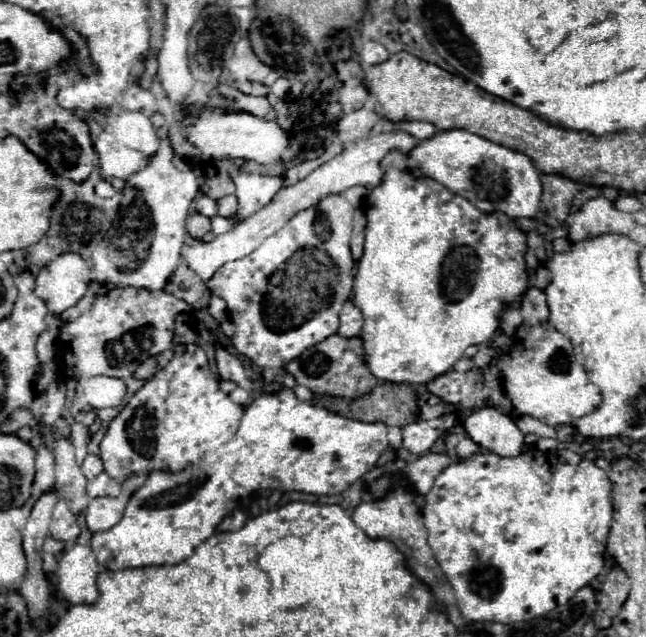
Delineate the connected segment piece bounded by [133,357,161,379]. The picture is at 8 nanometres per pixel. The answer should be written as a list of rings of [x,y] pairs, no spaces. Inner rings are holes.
[[[153,357],[153,359],[145,361],[143,365],[139,365],[139,369],[133,373],[133,377],[137,377],[137,379],[149,379],[155,373],[157,367],[161,367],[161,357]]]

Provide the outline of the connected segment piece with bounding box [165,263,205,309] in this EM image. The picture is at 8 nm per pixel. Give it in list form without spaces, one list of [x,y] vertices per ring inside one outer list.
[[[179,263],[175,273],[171,275],[171,279],[167,281],[165,289],[177,299],[183,297],[195,309],[201,291],[205,291],[205,283],[199,277],[195,277],[195,273],[191,273],[191,269],[187,269],[187,265]]]

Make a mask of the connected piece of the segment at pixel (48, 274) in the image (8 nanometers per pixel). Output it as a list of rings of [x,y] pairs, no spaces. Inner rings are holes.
[[[63,253],[55,257],[35,277],[39,297],[55,315],[73,307],[87,293],[89,281],[89,263],[75,253]]]

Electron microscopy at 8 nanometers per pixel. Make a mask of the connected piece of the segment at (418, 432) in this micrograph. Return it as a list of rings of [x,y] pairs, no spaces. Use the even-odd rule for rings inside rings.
[[[411,421],[403,427],[403,449],[411,455],[427,453],[435,441],[443,435],[445,427],[441,421]]]

